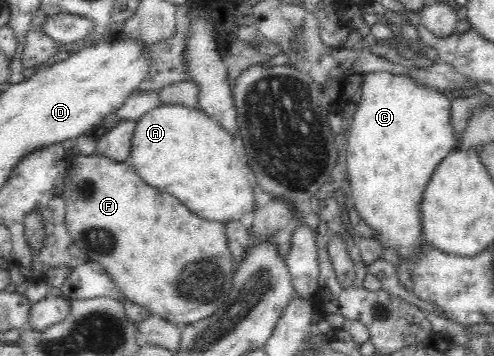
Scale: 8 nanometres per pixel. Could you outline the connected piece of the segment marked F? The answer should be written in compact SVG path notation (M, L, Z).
M92 154L91 156L75 155L71 159L71 171L67 175L69 179L65 179L65 202L66 202L66 223L73 240L77 242L80 247L89 257L94 258L111 276L114 285L121 291L121 294L129 301L147 309L150 313L155 313L165 321L176 325L177 327L184 327L186 325L207 319L213 315L225 302L228 301L228 296L232 287L232 275L235 265L233 254L228 246L228 238L226 237L225 225L223 222L205 219L193 213L187 206L185 206L179 199L175 198L169 193L159 193L157 189L150 187L147 183L141 180L137 175L135 169L129 162L116 163L106 157Z

